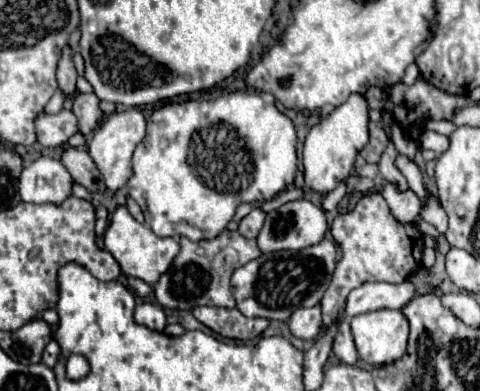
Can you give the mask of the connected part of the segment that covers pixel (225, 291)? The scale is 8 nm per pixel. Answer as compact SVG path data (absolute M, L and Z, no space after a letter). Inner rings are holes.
M224 230L214 240L192 242L188 238L180 238L180 254L172 260L168 272L160 276L154 286L156 300L162 308L170 310L192 310L194 306L220 306L234 308L236 302L230 292L230 276L238 266L244 266L250 260L256 260L260 250L256 240L248 240L238 232ZM220 260L220 262L218 262Z

